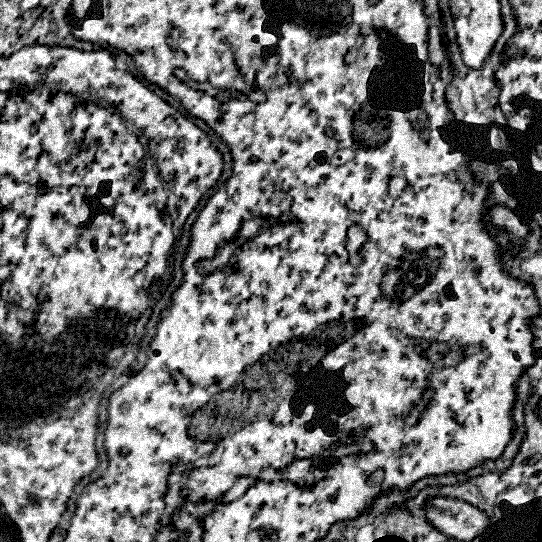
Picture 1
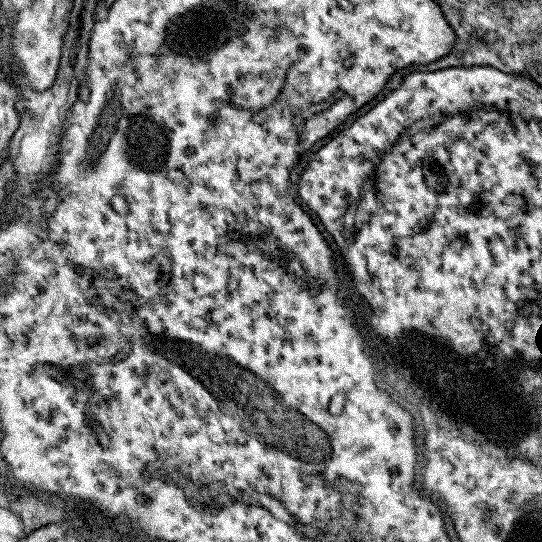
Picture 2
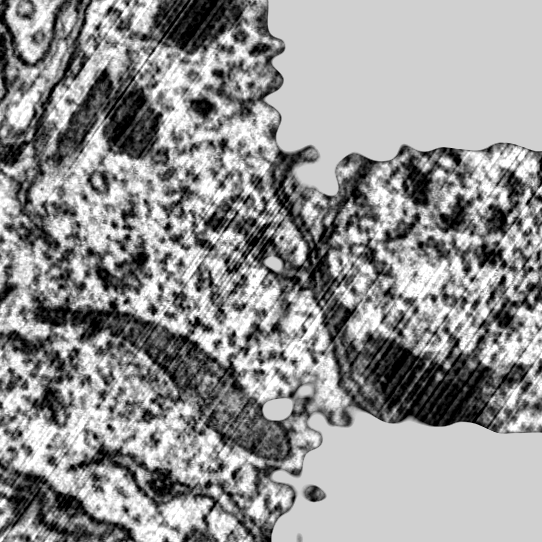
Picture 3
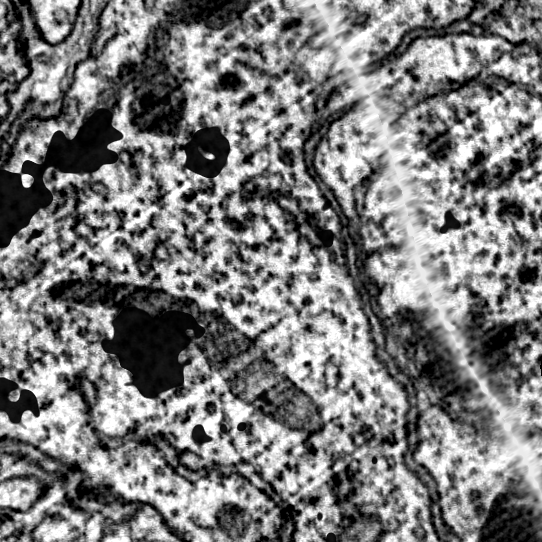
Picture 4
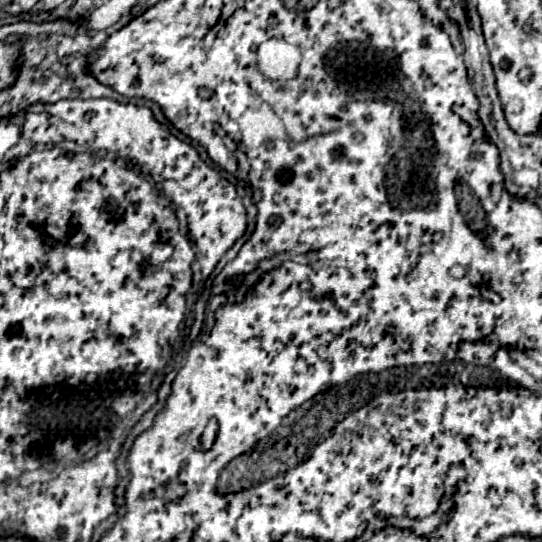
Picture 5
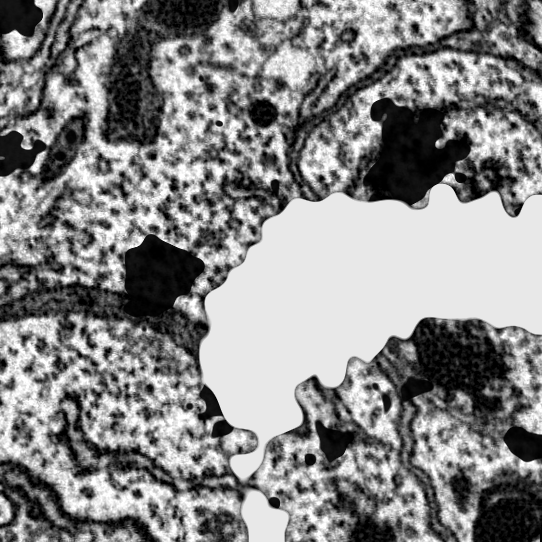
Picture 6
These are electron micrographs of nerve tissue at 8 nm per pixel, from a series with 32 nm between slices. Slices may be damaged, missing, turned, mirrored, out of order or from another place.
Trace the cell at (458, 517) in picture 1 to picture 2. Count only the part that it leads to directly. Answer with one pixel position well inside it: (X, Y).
(54, 541)

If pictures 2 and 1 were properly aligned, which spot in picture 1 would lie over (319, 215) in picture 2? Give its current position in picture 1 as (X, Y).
(199, 195)

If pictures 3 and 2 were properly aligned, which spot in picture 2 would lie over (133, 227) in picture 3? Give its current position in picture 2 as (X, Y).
(157, 246)

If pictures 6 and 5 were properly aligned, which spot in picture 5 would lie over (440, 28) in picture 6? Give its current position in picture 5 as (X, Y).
(111, 78)

